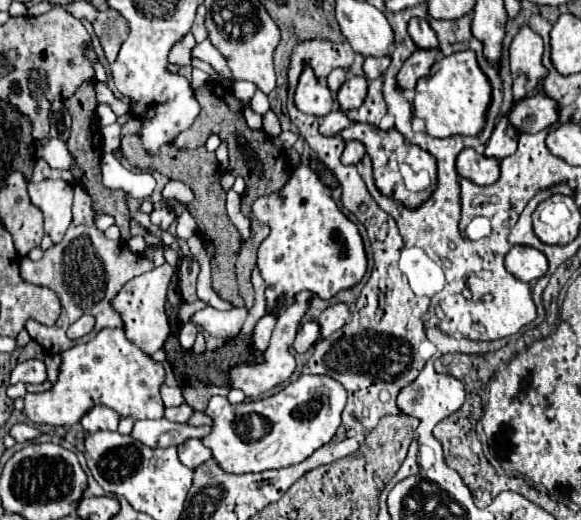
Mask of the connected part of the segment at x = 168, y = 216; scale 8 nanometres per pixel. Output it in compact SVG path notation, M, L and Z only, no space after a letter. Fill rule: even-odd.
M160 208L160 210L154 210L154 212L150 214L150 218L152 218L152 224L154 224L154 226L158 226L160 230L168 230L170 224L174 222L176 214L174 214L170 208Z

